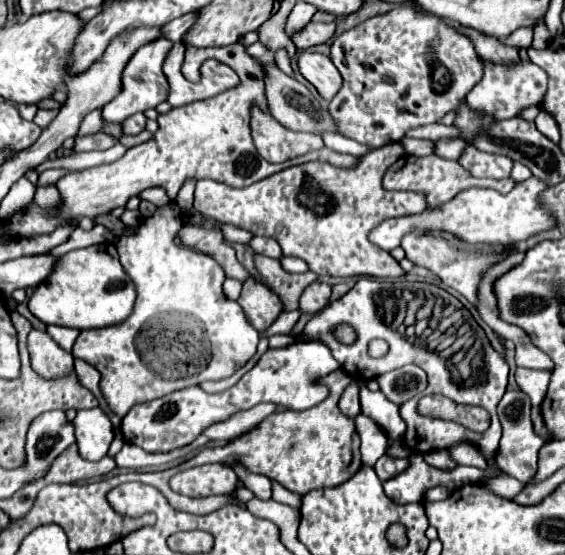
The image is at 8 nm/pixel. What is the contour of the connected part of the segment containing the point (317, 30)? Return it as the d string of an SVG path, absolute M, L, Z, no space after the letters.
M310 22L304 32L296 34L292 38L292 42L296 44L298 50L302 48L308 48L308 46L316 46L316 44L326 44L328 40L334 38L334 32L336 32L336 22L330 22L330 24L316 24L316 22Z

